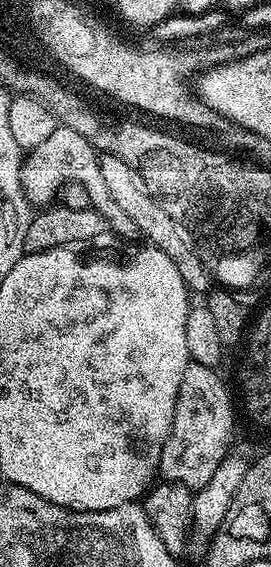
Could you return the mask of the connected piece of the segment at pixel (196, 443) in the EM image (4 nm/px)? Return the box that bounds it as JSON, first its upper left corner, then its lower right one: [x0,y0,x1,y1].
[159,360,236,491]

